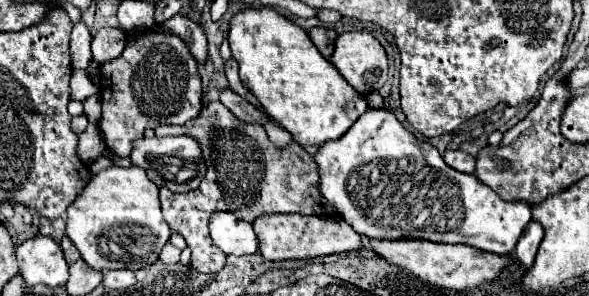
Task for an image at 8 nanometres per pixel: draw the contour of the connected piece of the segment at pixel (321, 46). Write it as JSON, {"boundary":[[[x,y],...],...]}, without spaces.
{"boundary":[[[314,27],[314,29],[310,29],[308,35],[310,35],[312,43],[318,47],[318,51],[326,59],[330,59],[332,53],[334,53],[334,41],[336,41],[338,33],[332,27]]]}

